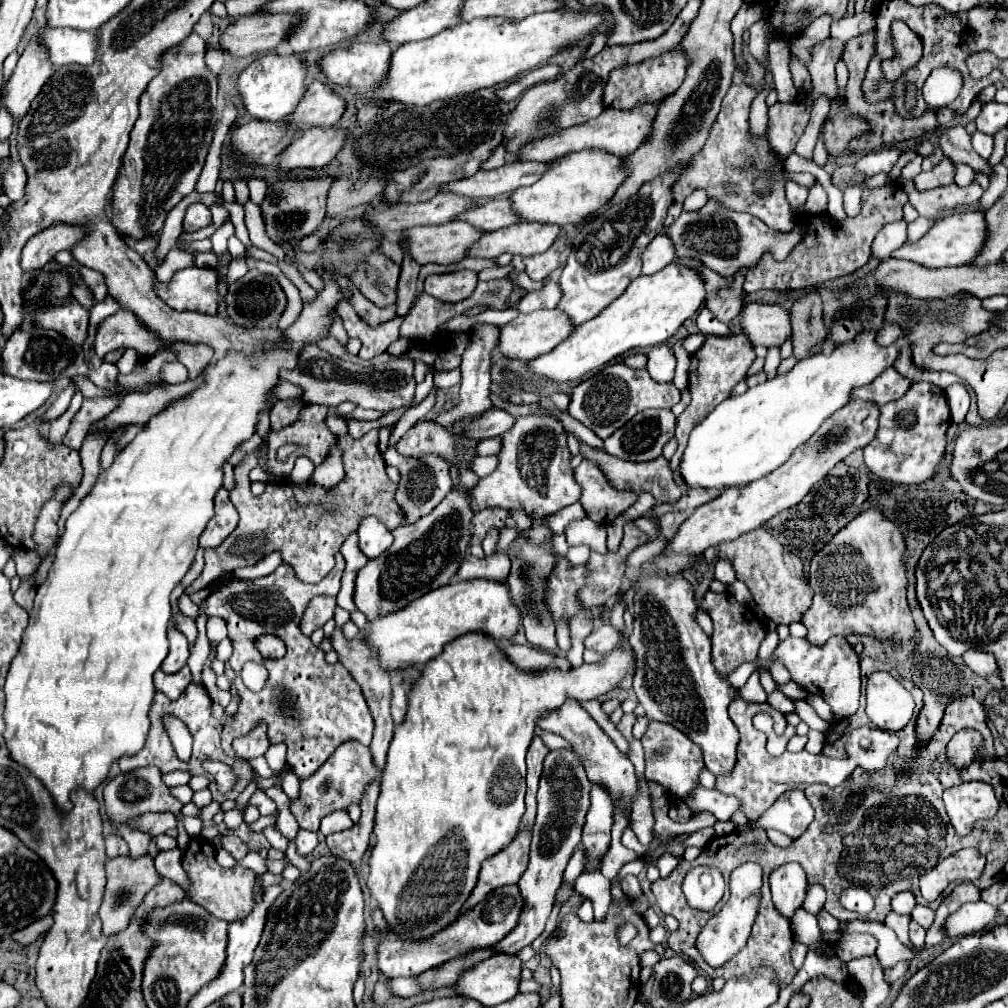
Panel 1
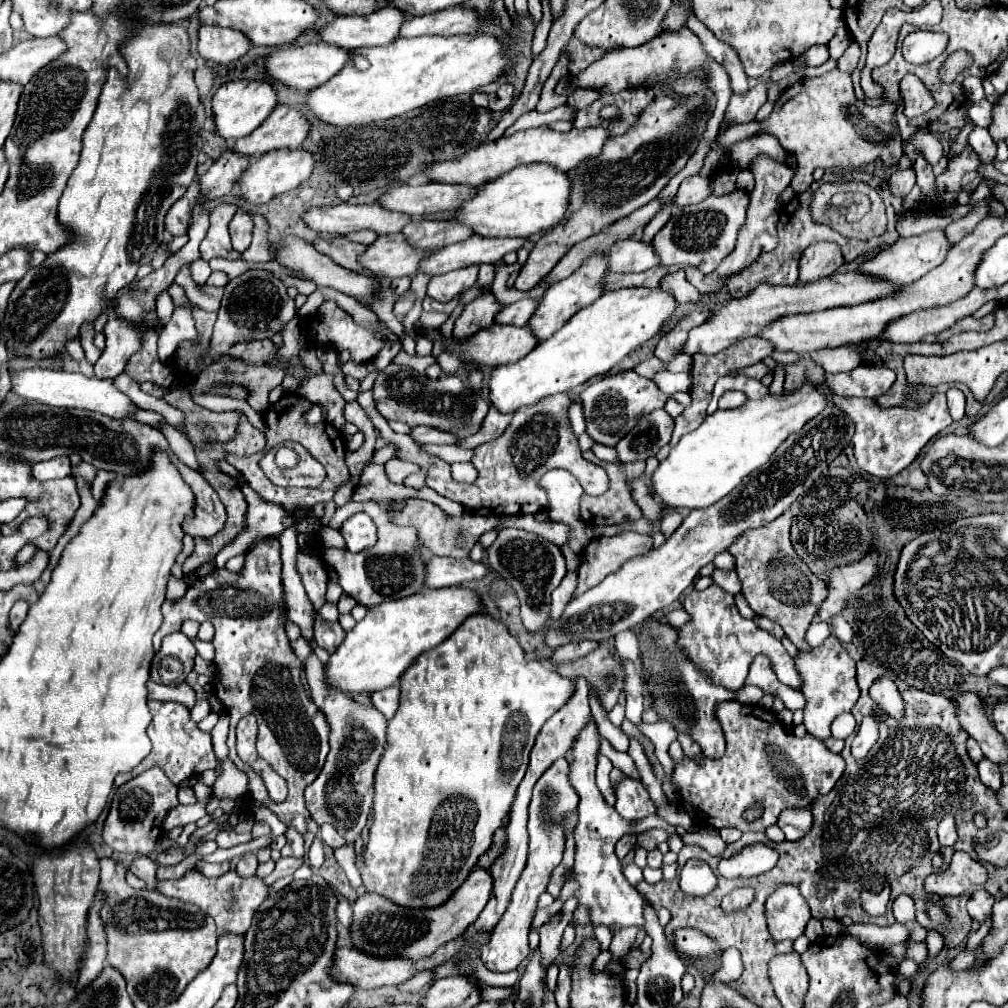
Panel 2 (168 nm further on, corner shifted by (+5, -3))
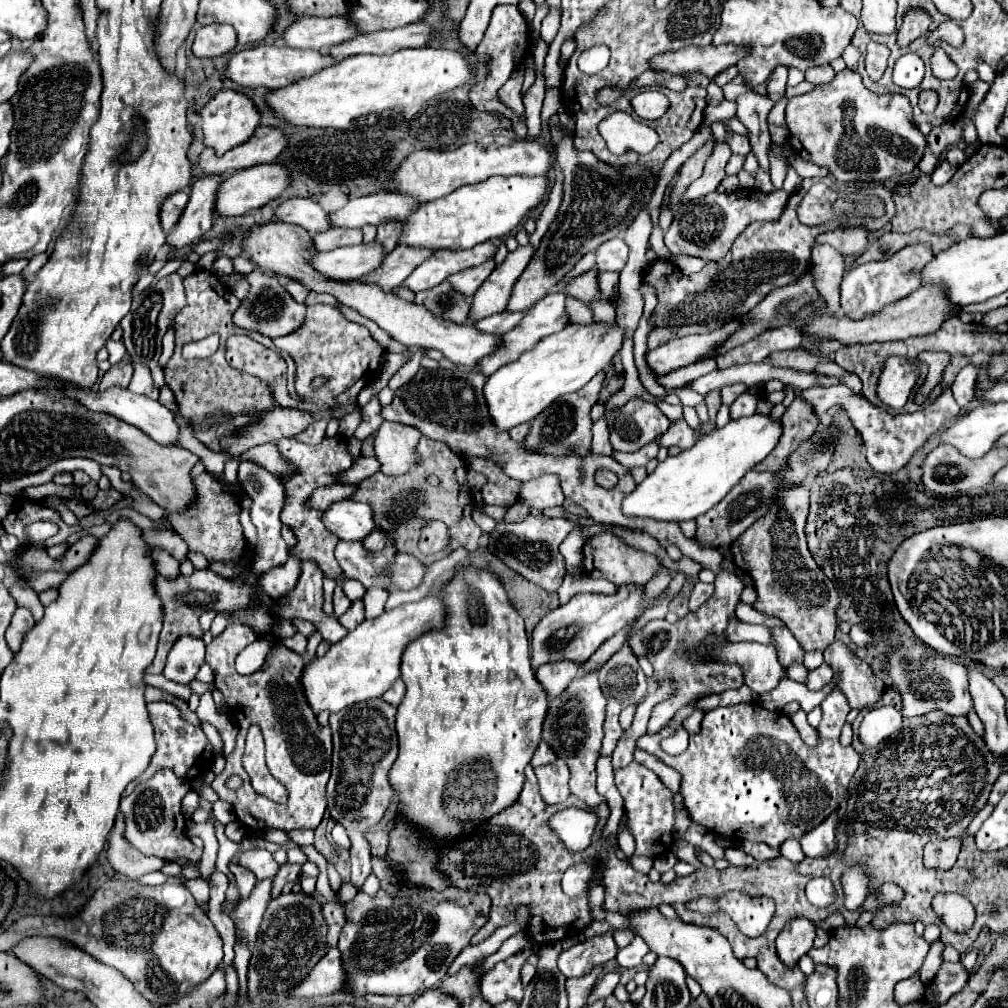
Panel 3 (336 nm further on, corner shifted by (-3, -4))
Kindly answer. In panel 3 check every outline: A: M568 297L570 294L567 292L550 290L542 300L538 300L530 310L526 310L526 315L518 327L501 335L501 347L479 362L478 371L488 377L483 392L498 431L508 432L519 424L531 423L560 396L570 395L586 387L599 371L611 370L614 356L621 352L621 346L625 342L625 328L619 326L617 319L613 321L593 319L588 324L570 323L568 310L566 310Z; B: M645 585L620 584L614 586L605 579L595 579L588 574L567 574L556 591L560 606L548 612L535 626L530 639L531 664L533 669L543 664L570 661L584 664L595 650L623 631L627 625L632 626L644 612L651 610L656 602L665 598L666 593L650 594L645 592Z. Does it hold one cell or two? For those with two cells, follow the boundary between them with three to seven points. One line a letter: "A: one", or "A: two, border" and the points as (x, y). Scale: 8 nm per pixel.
A: two, border (570, 323), (543, 337), (532, 348), (524, 351), (513, 361), (504, 363), (487, 376)
B: two, border (616, 586), (609, 593), (576, 593), (564, 604), (560, 605)

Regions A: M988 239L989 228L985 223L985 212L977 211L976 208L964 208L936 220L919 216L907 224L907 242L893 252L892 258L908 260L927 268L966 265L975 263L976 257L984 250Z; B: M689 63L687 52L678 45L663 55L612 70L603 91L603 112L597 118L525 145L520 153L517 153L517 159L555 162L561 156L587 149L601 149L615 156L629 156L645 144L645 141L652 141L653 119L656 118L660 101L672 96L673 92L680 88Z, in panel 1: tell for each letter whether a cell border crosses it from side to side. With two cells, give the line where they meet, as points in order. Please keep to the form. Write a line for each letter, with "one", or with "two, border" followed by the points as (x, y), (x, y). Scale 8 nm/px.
A: two, border (934, 220), (932, 225), (916, 240), (907, 241)
B: two, border (659, 101), (647, 101), (628, 109), (620, 109), (613, 106), (603, 109)

